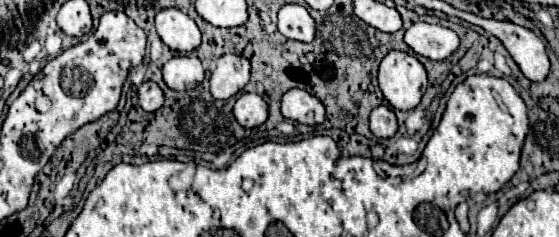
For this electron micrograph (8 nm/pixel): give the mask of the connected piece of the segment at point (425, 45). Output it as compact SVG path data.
M415 22L405 32L405 42L415 54L431 60L445 60L459 48L459 36L451 28L427 22Z

